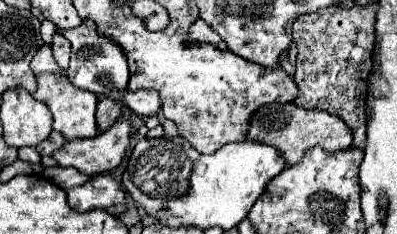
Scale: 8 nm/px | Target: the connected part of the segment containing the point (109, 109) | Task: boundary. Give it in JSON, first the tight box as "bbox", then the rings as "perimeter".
{"bbox":[96,97,122,131],"perimeter":[[[100,97],[100,99],[98,99],[96,121],[98,121],[100,131],[110,129],[120,117],[122,117],[122,109],[116,105],[114,99],[110,99],[110,97]]]}

